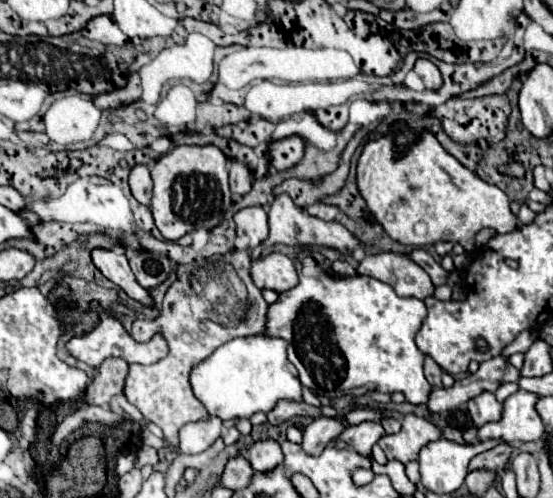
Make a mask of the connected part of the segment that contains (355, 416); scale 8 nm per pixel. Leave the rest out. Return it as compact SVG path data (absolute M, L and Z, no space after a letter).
M356 408L343 417L350 425L357 425L363 421L380 421L380 414L371 408Z

